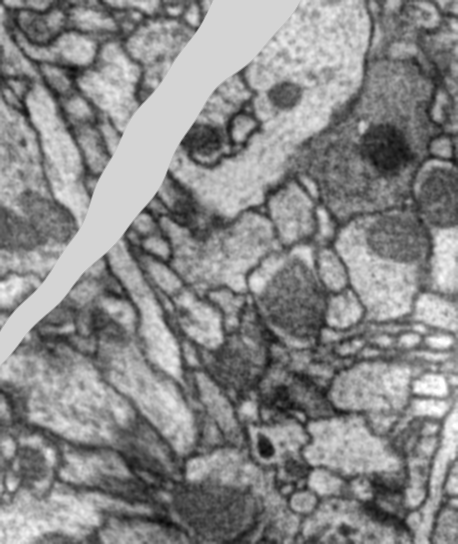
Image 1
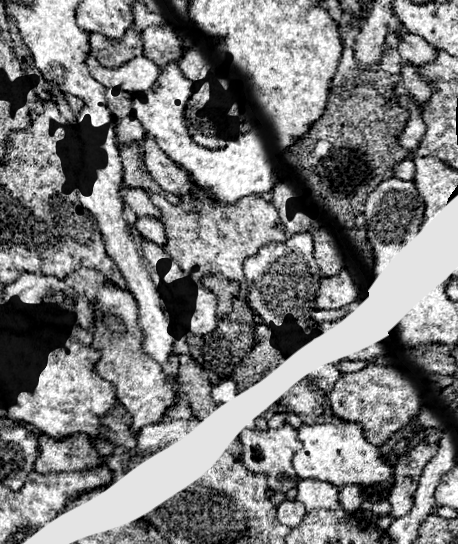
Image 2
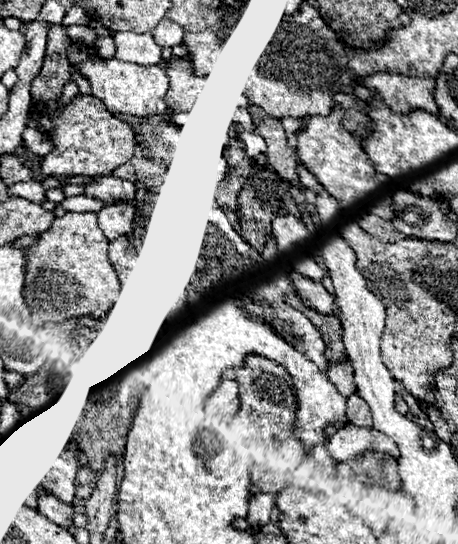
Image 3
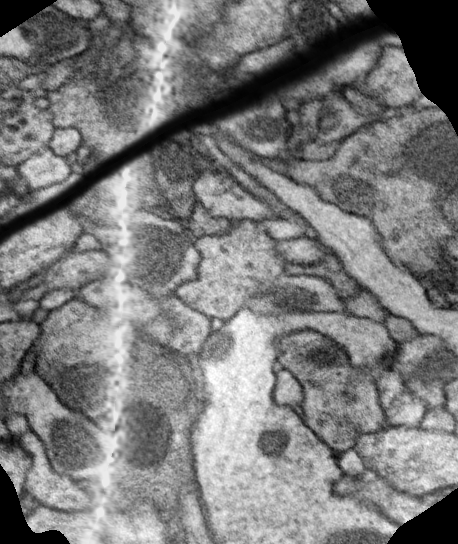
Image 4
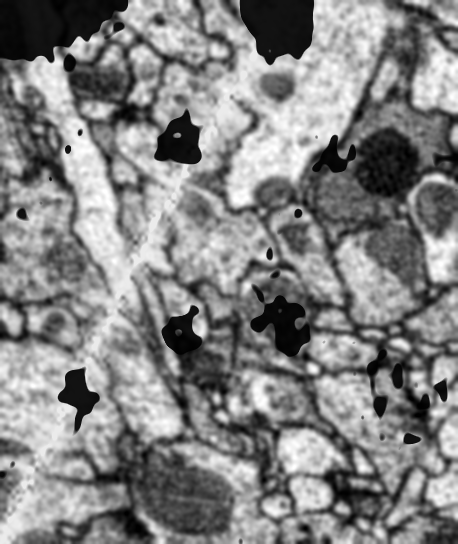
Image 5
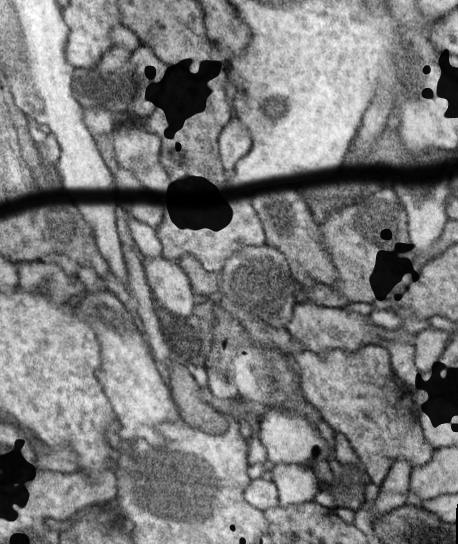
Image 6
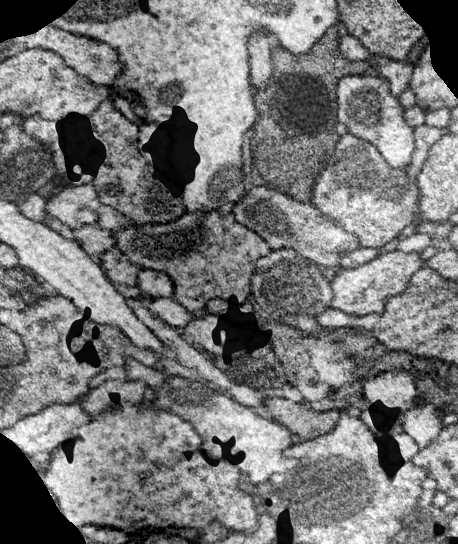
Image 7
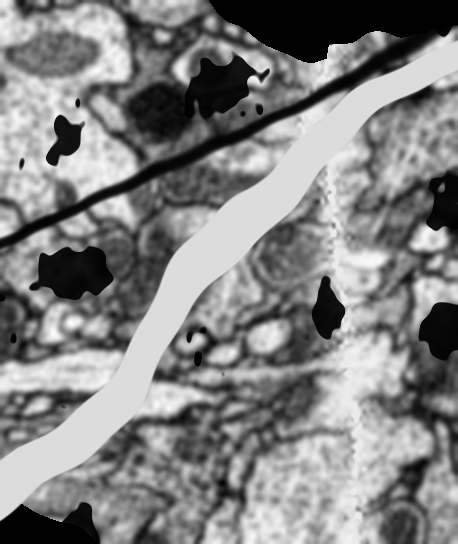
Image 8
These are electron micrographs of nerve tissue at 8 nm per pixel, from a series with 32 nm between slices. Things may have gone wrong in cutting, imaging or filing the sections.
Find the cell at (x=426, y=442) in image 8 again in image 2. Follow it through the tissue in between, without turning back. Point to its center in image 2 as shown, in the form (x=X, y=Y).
(x=51, y=382)

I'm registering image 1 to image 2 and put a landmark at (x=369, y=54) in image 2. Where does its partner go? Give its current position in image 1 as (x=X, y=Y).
(x=392, y=25)

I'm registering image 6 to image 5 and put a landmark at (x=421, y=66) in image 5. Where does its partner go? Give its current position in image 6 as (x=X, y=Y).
(x=415, y=93)

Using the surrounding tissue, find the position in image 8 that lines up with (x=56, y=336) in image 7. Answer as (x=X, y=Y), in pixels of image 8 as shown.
(x=160, y=461)

